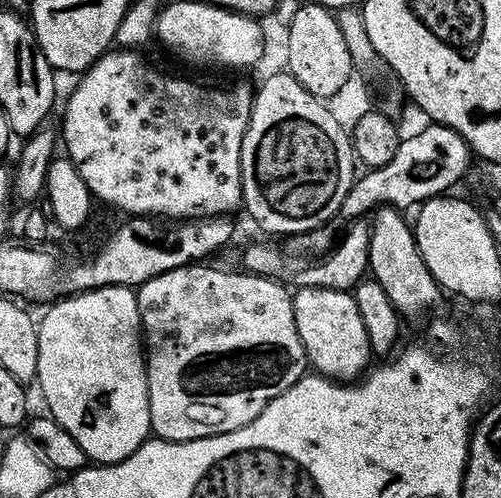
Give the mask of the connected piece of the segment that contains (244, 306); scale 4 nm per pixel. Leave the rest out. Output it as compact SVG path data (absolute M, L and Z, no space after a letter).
M193 264L191 266L183 266L182 268L174 268L170 272L162 272L162 276L154 276L154 280L146 280L136 290L136 303L138 304L140 324L142 327L142 345L146 351L146 365L148 367L148 399L150 400L151 433L155 435L155 437L162 439L164 442L189 442L190 440L198 440L199 438L209 438L210 436L225 434L226 432L234 432L238 428L250 424L250 420L257 418L257 416L266 408L266 404L270 404L270 400L274 400L282 392L286 392L291 388L300 378L305 377L306 371L309 369L308 357L304 355L302 340L298 336L298 328L294 324L294 304L292 303L292 294L287 285L285 285L286 287L283 286L285 284L283 281L274 278L263 278L261 274L250 274L247 272L235 274L232 270L215 270L212 266L204 265L208 264Z

